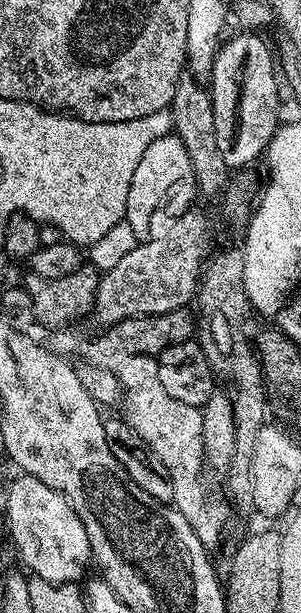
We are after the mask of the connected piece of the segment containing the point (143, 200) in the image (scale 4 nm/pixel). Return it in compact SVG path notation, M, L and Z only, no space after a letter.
M176 134L155 138L155 142L151 142L151 146L147 146L147 150L143 150L143 158L139 158L139 166L135 166L135 175L131 177L131 190L127 190L124 223L129 224L131 230L135 230L137 241L144 242L150 239L149 227L152 226L153 220L157 219L159 215L176 218L190 211L192 204L189 203L192 202L193 195L197 196L198 192L192 160L188 156L187 146L184 145L184 142Z

